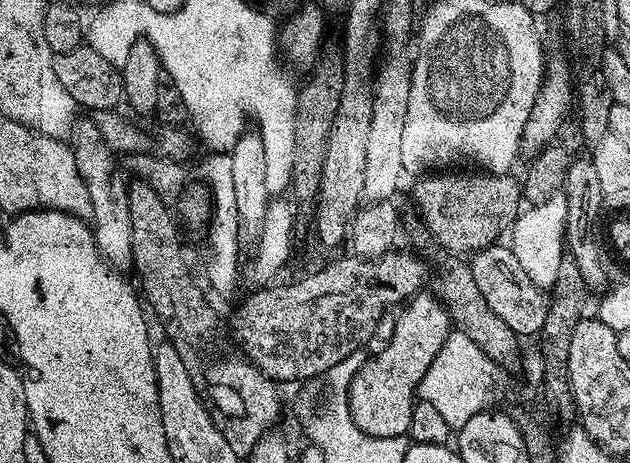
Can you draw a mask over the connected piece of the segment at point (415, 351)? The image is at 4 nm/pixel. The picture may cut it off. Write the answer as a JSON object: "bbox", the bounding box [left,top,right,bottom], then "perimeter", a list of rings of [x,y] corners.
{"bbox":[345,293,453,438],"perimeter":[[[431,293],[414,296],[395,315],[395,321],[392,339],[366,360],[363,368],[352,377],[345,394],[346,414],[350,415],[357,429],[369,437],[395,438],[408,434],[421,377],[425,377],[429,365],[433,365],[433,357],[441,353],[441,345],[445,345],[453,330],[449,313]]]}

